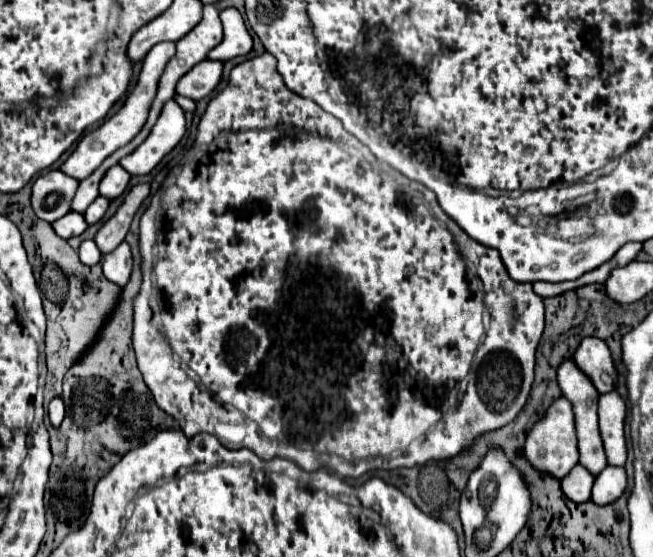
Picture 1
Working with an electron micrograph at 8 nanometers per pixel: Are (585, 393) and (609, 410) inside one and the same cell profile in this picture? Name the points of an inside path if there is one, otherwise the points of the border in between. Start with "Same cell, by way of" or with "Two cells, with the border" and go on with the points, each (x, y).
Two cells, with the border (601, 394), (599, 398), (599, 424), (600, 431), (604, 440), (604, 449), (607, 453), (609, 465)

